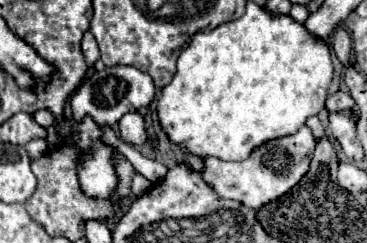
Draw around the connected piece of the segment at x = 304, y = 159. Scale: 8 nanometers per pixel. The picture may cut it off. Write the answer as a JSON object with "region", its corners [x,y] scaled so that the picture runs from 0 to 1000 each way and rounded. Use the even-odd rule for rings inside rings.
{"region":[[[823,519],[796,560],[752,568],[752,576],[714,593],[708,609],[687,626],[687,642],[676,642],[659,667],[605,667],[589,650],[561,650],[556,741],[594,790],[594,807],[627,815],[692,864],[708,864],[719,840],[757,823],[823,741],[823,724],[839,708],[856,601],[861,601],[861,576],[850,543]]]}

